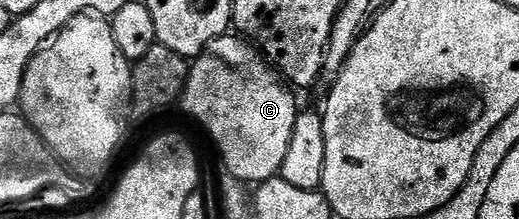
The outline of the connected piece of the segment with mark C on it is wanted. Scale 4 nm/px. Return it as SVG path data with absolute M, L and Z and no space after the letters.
M234 33L222 35L212 41L193 60L190 74L186 77L186 90L180 100L204 126L222 150L225 170L243 184L257 185L275 178L288 157L288 141L292 141L292 125L300 114L300 106L294 100L295 92L276 74L269 62L245 38Z

